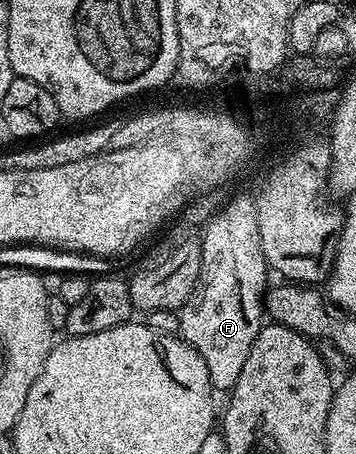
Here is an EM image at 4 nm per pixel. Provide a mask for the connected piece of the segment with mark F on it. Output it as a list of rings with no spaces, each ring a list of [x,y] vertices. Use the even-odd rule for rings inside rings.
[[[250,194],[236,195],[208,224],[204,227],[204,239],[200,244],[200,272],[194,285],[194,293],[190,293],[184,306],[179,308],[180,335],[188,346],[194,348],[198,357],[206,361],[206,369],[210,373],[213,388],[230,389],[238,381],[242,373],[242,365],[246,365],[246,356],[250,354],[250,345],[254,345],[254,337],[258,337],[262,320],[265,318],[264,297],[269,286],[270,268],[262,253],[262,237],[258,237],[258,213],[255,198]]]

